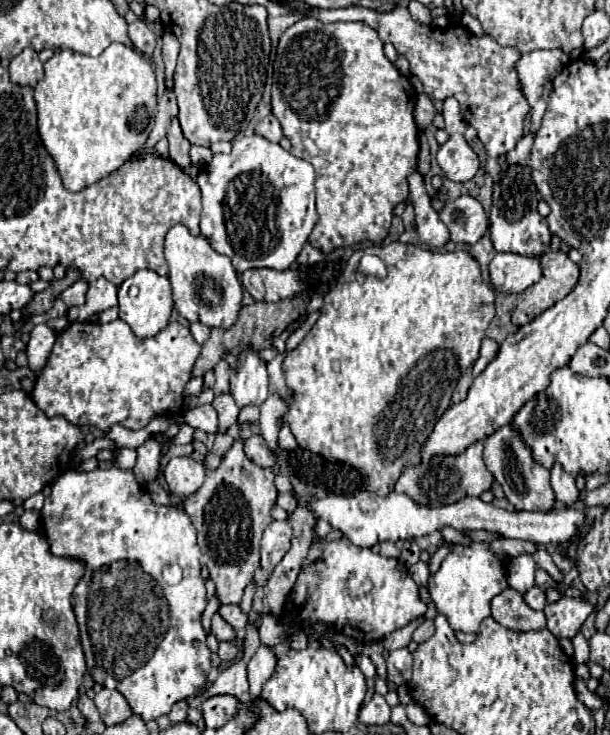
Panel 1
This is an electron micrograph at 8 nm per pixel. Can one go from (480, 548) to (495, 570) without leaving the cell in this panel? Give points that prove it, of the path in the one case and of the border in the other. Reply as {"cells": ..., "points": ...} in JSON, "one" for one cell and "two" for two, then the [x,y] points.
{"cells":"one","points":[[489,571]]}

